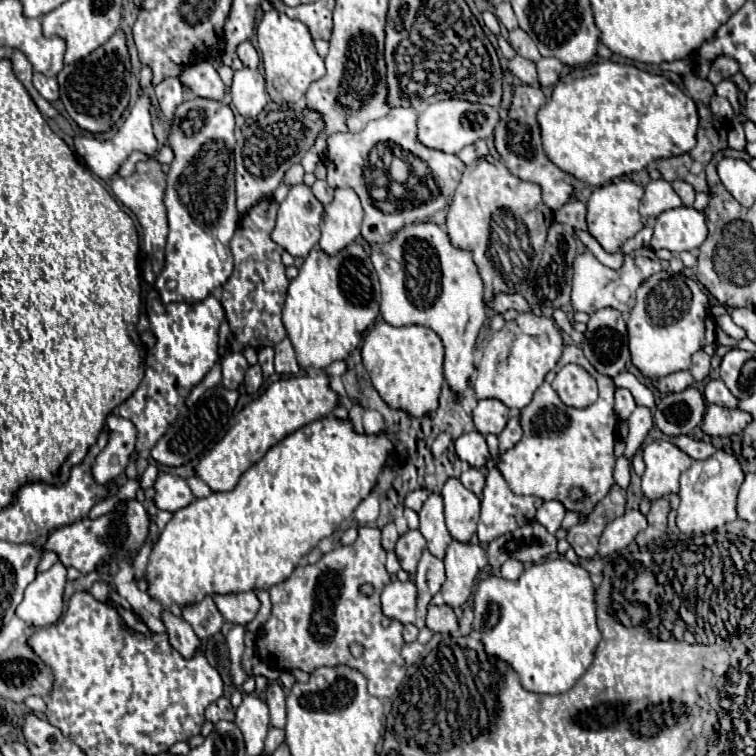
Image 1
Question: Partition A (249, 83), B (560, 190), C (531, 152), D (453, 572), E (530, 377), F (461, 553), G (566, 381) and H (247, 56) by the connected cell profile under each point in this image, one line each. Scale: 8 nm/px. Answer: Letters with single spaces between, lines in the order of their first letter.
A
B C
D F
E
G
H

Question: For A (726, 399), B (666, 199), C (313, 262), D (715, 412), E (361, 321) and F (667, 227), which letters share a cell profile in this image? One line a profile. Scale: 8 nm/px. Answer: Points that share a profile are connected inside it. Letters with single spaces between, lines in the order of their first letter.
A
B
C E
D
F

